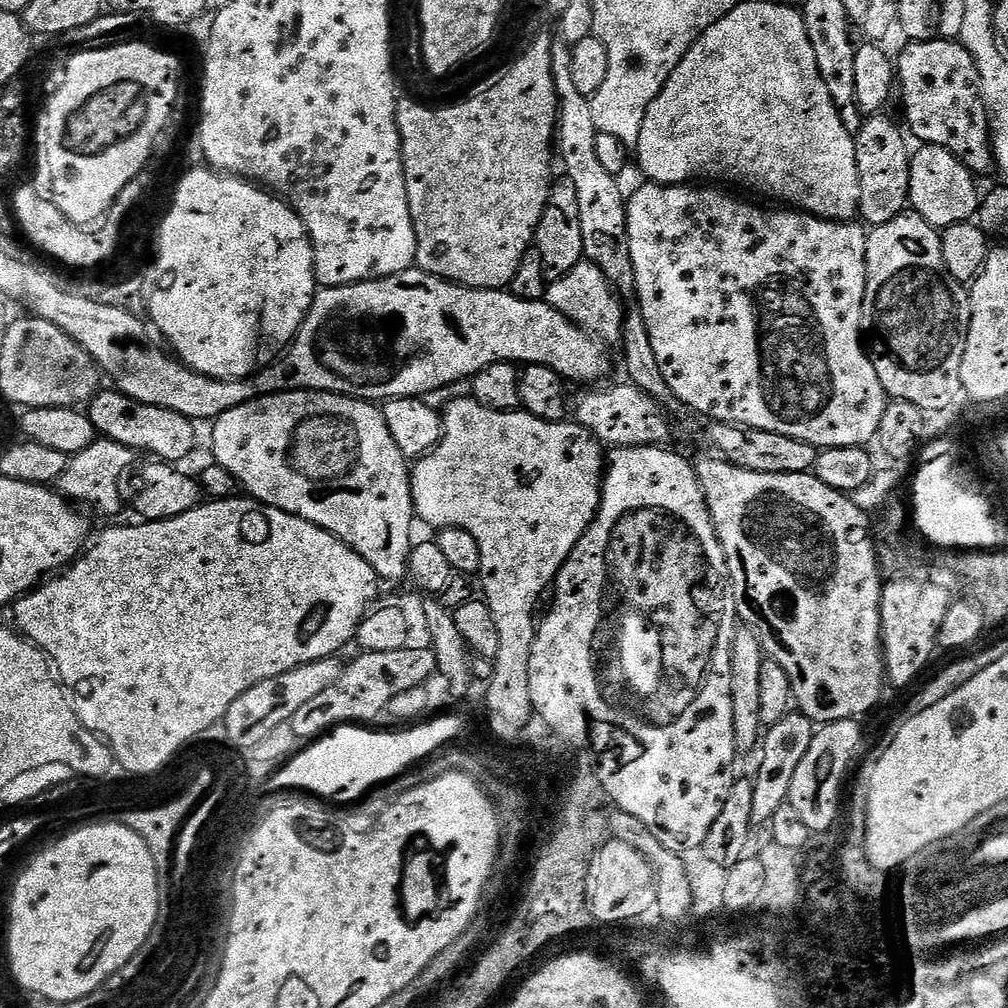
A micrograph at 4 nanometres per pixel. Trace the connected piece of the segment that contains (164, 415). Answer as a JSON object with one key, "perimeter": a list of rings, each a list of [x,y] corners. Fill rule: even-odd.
{"perimeter":[[[101,390],[87,405],[90,422],[94,422],[97,433],[105,440],[113,440],[122,446],[131,448],[137,454],[149,452],[149,457],[160,462],[180,462],[196,448],[197,425],[190,418],[174,410],[158,406],[140,404],[115,390]]]}

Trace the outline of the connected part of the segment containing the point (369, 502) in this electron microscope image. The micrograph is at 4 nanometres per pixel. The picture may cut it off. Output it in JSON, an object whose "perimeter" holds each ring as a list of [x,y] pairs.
{"perimeter":[[[282,392],[274,396],[262,396],[242,406],[234,406],[219,418],[211,421],[212,428],[212,457],[215,463],[220,464],[230,474],[234,474],[237,485],[244,488],[249,497],[268,504],[283,512],[301,516],[306,522],[324,528],[331,536],[336,536],[346,546],[356,551],[368,565],[376,572],[381,581],[404,580],[408,574],[408,557],[412,555],[414,539],[412,540],[412,520],[414,509],[412,507],[412,473],[410,460],[398,450],[398,442],[394,442],[394,434],[390,434],[390,426],[386,422],[383,411],[375,403],[366,400],[355,400],[352,396],[337,396],[335,392]]]}

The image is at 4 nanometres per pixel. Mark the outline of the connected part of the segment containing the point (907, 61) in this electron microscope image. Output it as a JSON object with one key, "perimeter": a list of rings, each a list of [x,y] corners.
{"perimeter":[[[941,38],[907,46],[900,60],[898,56],[898,96],[904,99],[907,131],[912,131],[921,145],[944,148],[954,154],[973,174],[993,171],[992,130],[984,98],[985,85],[972,51],[963,43]]]}

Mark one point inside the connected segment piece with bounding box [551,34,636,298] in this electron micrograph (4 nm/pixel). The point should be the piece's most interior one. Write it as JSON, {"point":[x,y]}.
{"point":[603,213]}

